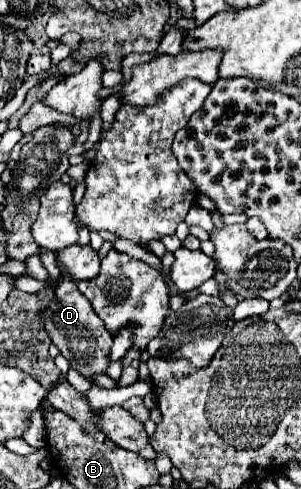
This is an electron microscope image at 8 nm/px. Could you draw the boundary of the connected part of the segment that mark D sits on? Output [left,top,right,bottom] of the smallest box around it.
[43,272,111,380]

